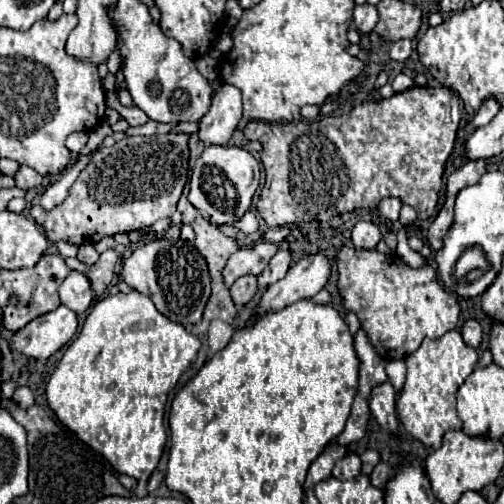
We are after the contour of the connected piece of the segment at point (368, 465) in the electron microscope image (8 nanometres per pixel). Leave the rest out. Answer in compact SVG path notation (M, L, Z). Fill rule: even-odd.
M366 450L362 456L362 474L370 474L372 472L372 468L380 462L380 456L378 456L378 452L376 450Z

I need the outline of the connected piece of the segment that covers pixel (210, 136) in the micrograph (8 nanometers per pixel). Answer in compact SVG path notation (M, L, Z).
M224 84L216 92L204 118L200 120L198 136L204 144L214 142L224 146L232 138L232 132L236 130L240 118L242 118L242 92L232 84Z

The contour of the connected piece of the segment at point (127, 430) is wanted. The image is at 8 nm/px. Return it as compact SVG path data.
M136 290L130 294L110 294L94 304L80 334L66 348L56 372L50 376L46 384L48 406L66 428L102 454L118 474L148 480L166 446L164 406L168 394L178 384L182 372L196 362L200 346L200 340L186 332L182 324L162 316L148 296Z

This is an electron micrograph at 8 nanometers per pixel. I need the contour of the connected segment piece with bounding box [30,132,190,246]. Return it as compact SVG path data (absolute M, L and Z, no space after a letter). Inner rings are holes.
M170 132L170 134L154 134L154 136L134 136L116 142L110 148L102 148L92 154L90 164L82 170L76 182L70 188L68 198L52 210L30 208L30 216L44 228L44 234L50 242L66 240L72 244L96 244L106 236L114 236L118 232L132 232L152 226L160 218L168 218L176 212L178 198L188 178L188 134Z

